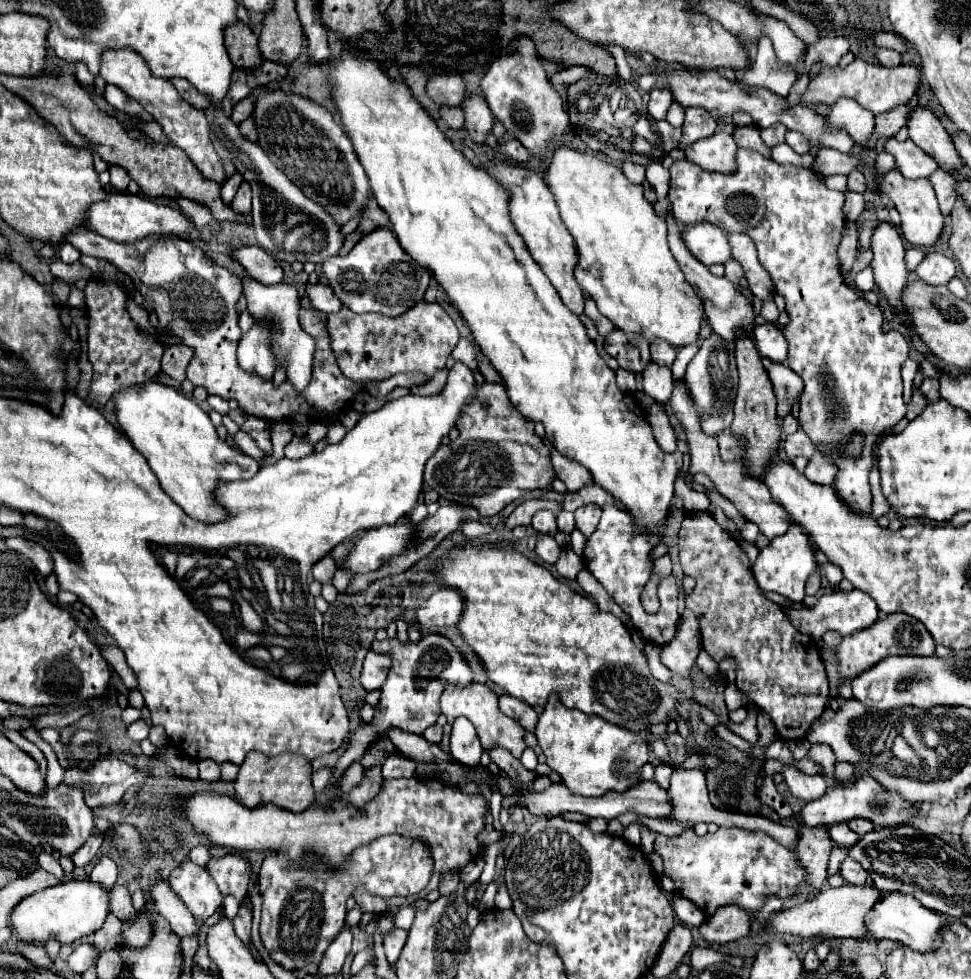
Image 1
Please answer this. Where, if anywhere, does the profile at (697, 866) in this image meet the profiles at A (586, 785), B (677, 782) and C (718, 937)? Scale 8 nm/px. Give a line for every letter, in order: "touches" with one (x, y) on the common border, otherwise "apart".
A: apart
B: touches (759, 831)
C: touches (732, 903)

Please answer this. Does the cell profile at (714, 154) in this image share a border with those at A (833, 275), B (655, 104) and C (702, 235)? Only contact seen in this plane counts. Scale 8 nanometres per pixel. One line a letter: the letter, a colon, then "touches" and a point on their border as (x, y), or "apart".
A: touches (716, 171)
B: apart
C: apart

